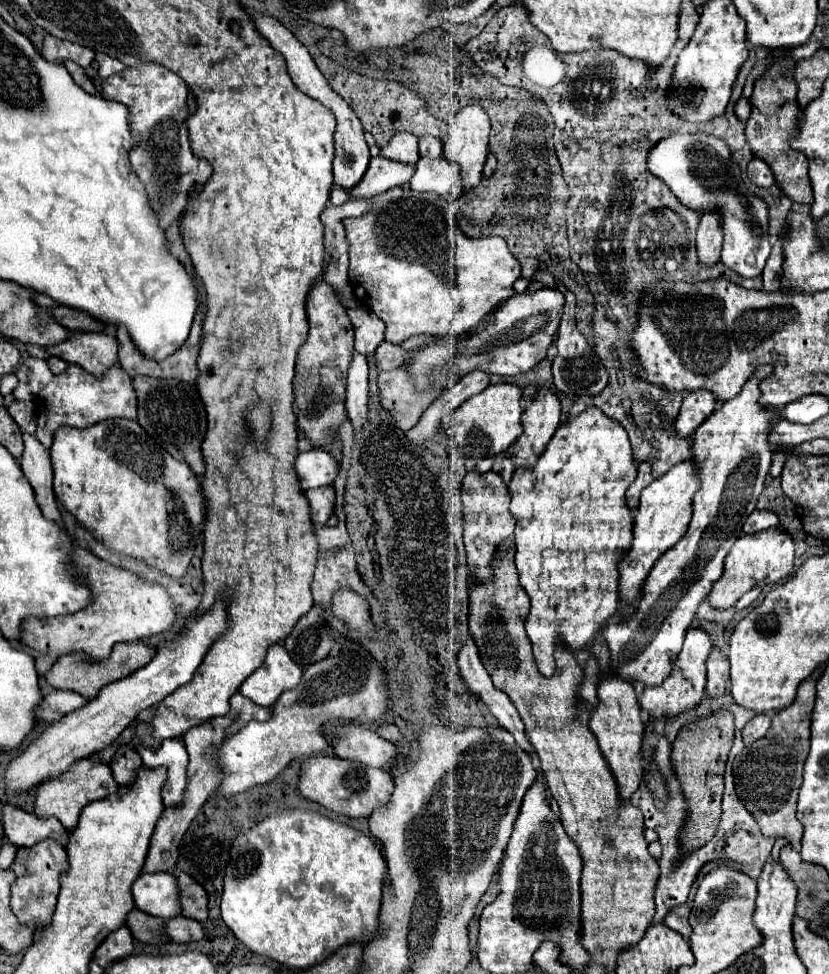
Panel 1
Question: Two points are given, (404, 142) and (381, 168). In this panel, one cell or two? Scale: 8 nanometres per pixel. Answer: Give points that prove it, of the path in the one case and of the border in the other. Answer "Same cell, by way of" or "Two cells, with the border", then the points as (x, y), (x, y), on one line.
Two cells, with the border (381, 155), (383, 157), (386, 157), (387, 159), (392, 159), (393, 161), (400, 161), (401, 163), (406, 164), (416, 164)

